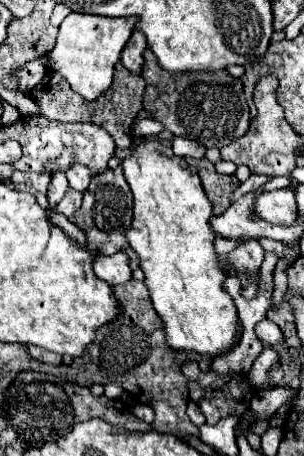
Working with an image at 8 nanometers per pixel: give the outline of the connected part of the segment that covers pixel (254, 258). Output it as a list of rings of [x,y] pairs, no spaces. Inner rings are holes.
[[[255,240],[239,242],[239,246],[235,250],[231,250],[227,256],[225,254],[219,256],[221,268],[229,268],[231,266],[237,274],[245,272],[249,278],[259,272],[261,262],[263,262],[263,248]]]

